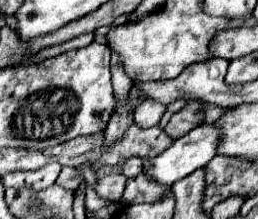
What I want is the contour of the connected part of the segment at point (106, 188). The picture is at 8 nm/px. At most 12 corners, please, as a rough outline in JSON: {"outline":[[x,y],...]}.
{"outline":[[111,173],[95,191],[107,201],[121,201],[127,177]]}

